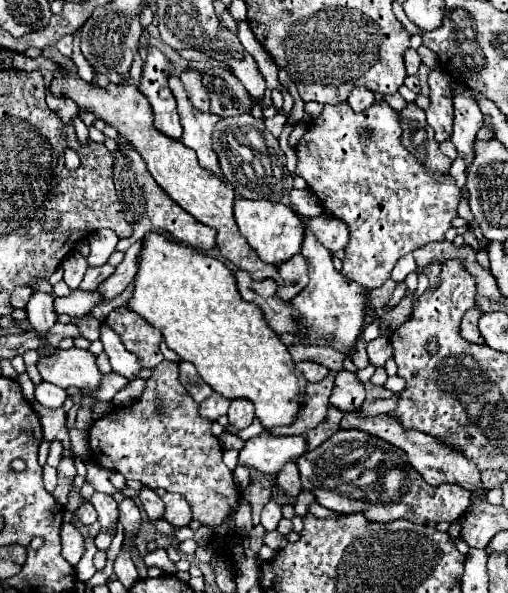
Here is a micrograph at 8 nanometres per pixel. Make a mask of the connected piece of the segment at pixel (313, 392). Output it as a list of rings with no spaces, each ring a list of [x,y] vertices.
[[[328,374],[324,382],[308,384],[304,402],[300,404],[300,412],[296,416],[296,422],[288,426],[274,426],[268,432],[274,436],[296,436],[296,434],[304,436],[308,430],[316,428],[326,418],[328,398],[332,394],[332,382],[334,382],[334,374]]]

